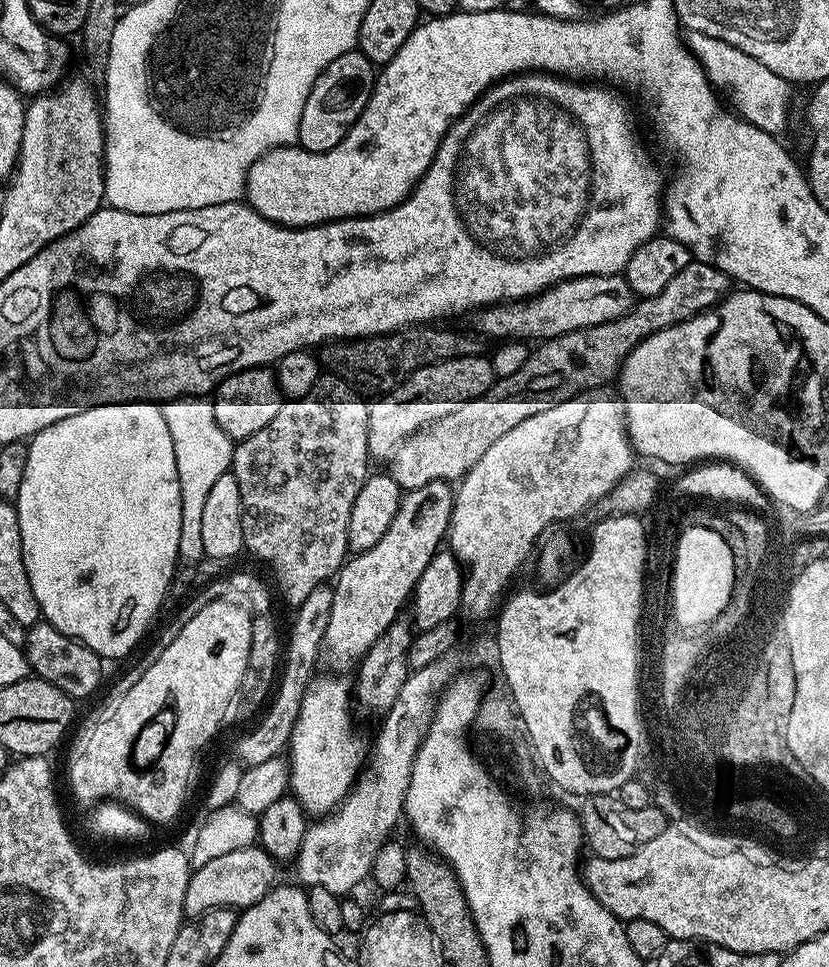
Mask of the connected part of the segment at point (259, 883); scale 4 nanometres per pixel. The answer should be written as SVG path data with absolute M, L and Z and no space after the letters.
M253 846L210 858L189 875L184 898L185 917L201 916L215 908L235 908L243 910L254 906L278 883L276 877L277 861L273 860L263 847Z

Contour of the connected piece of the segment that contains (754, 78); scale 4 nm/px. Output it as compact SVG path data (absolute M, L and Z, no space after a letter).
M688 32L686 36L688 49L699 60L708 81L717 89L732 92L740 103L739 112L749 124L758 126L758 130L780 134L788 124L788 107L792 104L793 85L784 80L774 70L766 70L762 62L758 62L750 54L722 42L718 38L710 38L706 34Z

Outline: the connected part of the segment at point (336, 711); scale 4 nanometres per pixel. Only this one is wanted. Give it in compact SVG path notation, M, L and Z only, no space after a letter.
M317 675L308 685L286 749L286 759L290 765L288 787L291 795L312 818L323 818L328 813L335 812L351 792L366 764L364 740L356 736L352 729L354 700L350 695L349 681L347 684L343 675L331 675Z

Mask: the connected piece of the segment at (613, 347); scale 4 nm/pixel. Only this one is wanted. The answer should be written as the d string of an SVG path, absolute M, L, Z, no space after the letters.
M693 259L692 263L670 280L662 294L643 297L632 309L614 322L579 328L543 341L540 348L529 355L520 370L504 379L497 379L484 395L466 400L456 411L446 414L433 424L410 434L398 446L390 461L390 474L401 490L426 486L426 482L446 480L459 482L464 475L518 422L526 422L542 410L550 410L558 402L573 400L593 390L600 390L607 380L617 379L624 360L635 348L655 332L716 307L729 295L730 277L722 269Z

